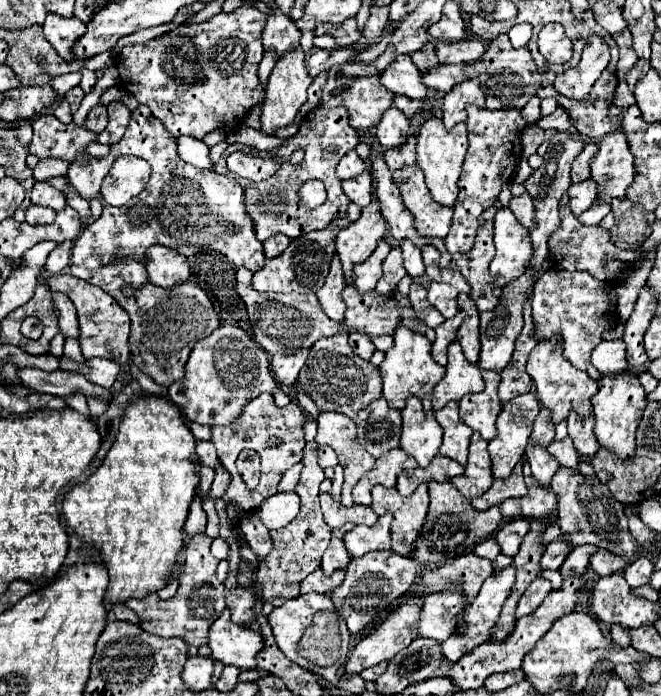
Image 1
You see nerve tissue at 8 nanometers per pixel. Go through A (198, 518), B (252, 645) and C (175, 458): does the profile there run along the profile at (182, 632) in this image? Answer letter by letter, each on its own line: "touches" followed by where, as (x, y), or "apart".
A: touches (195, 534)
B: touches (212, 625)
C: touches (138, 597)

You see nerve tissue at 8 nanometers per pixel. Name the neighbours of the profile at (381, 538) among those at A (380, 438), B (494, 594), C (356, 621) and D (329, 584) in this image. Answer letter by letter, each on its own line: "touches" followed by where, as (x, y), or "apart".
A: apart
B: apart
C: touches (371, 551)
D: apart

